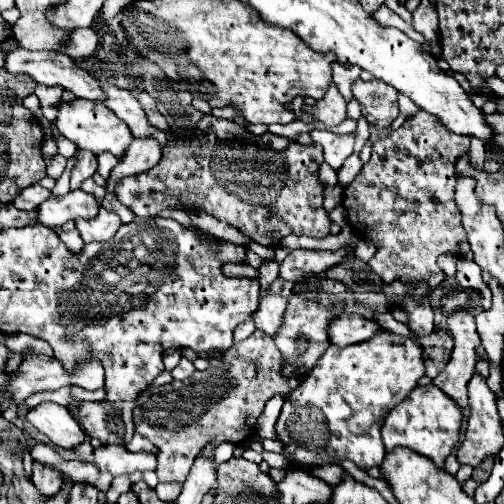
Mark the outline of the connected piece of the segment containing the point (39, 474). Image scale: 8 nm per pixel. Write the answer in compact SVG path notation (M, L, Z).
M33 464L31 480L47 496L57 494L61 490L61 484L63 484L63 476L57 470L51 470L51 468L41 466L41 464Z

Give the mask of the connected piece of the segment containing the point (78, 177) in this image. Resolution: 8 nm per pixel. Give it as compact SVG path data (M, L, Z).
M79 150L79 160L73 168L73 174L71 174L71 190L79 190L81 188L81 182L91 178L93 172L97 170L97 158L91 154L91 152L83 152Z

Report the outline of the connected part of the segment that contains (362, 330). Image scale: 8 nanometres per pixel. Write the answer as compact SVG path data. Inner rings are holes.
M345 314L341 320L333 322L333 328L329 328L329 340L337 346L349 346L357 342L365 342L371 336L387 332L377 320L363 318L361 314Z

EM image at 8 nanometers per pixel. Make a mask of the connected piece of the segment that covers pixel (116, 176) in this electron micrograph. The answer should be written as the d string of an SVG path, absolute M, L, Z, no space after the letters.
M133 140L127 154L121 158L121 162L111 170L111 176L107 180L107 192L115 194L117 184L127 176L137 176L141 172L147 172L161 160L161 148L153 144L153 140Z

